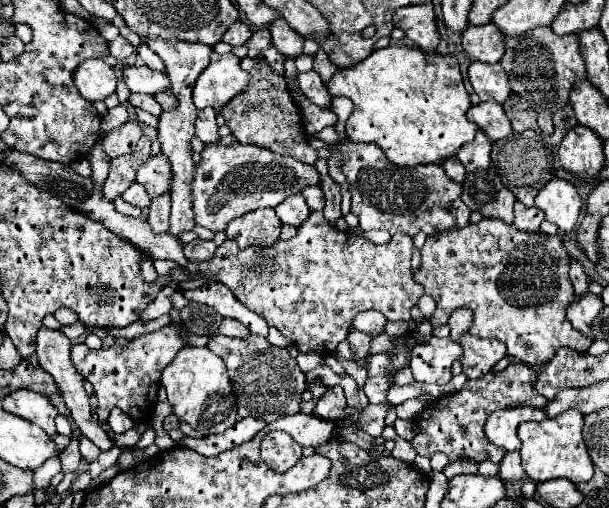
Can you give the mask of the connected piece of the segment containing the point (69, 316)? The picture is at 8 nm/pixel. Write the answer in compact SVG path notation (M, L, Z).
M60 308L58 312L54 312L54 318L56 318L60 324L76 324L76 322L78 322L76 312L70 310L70 308Z

